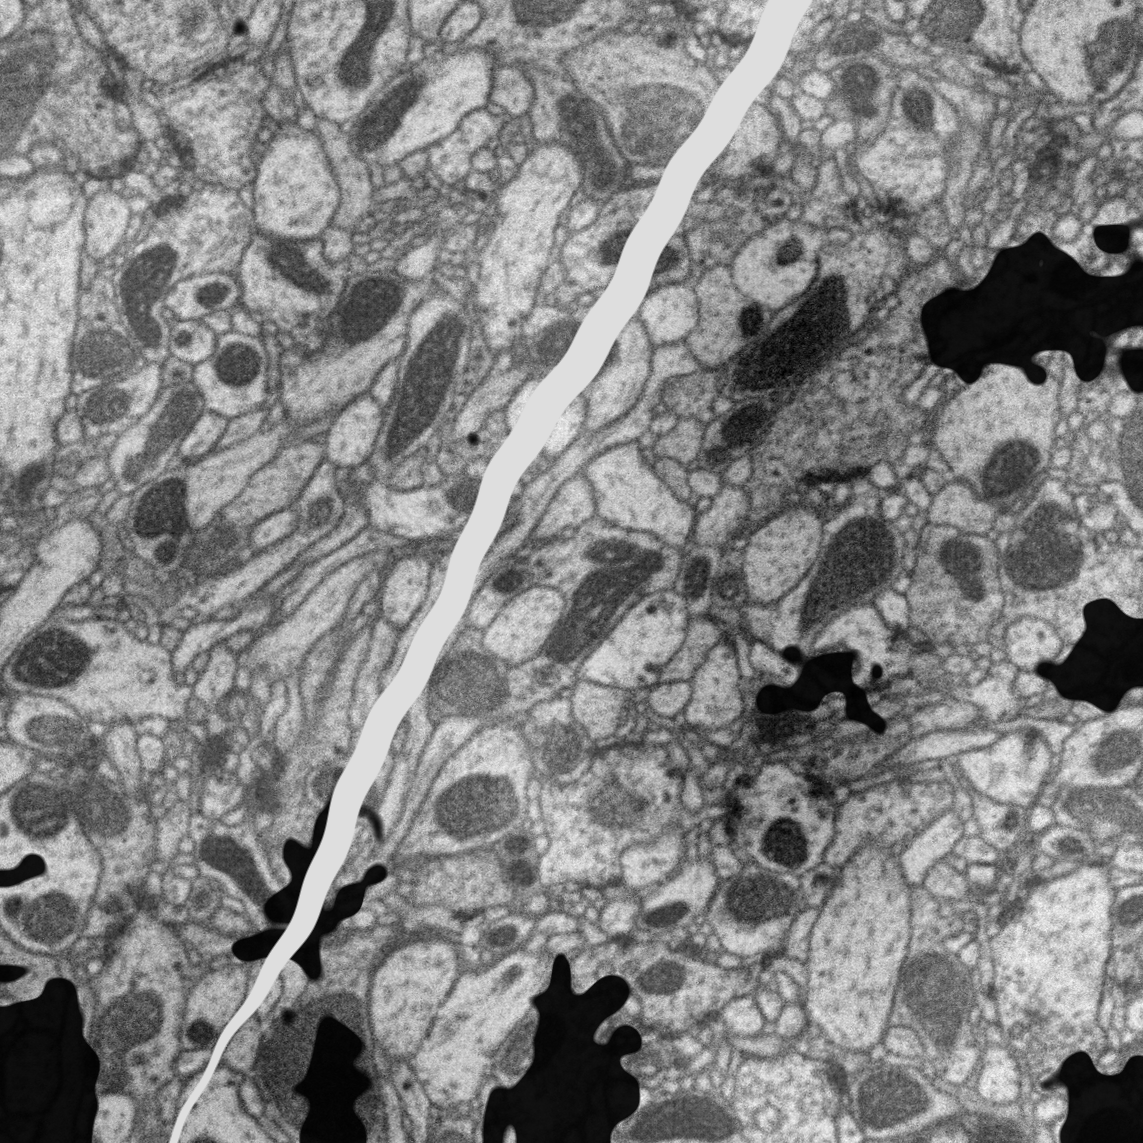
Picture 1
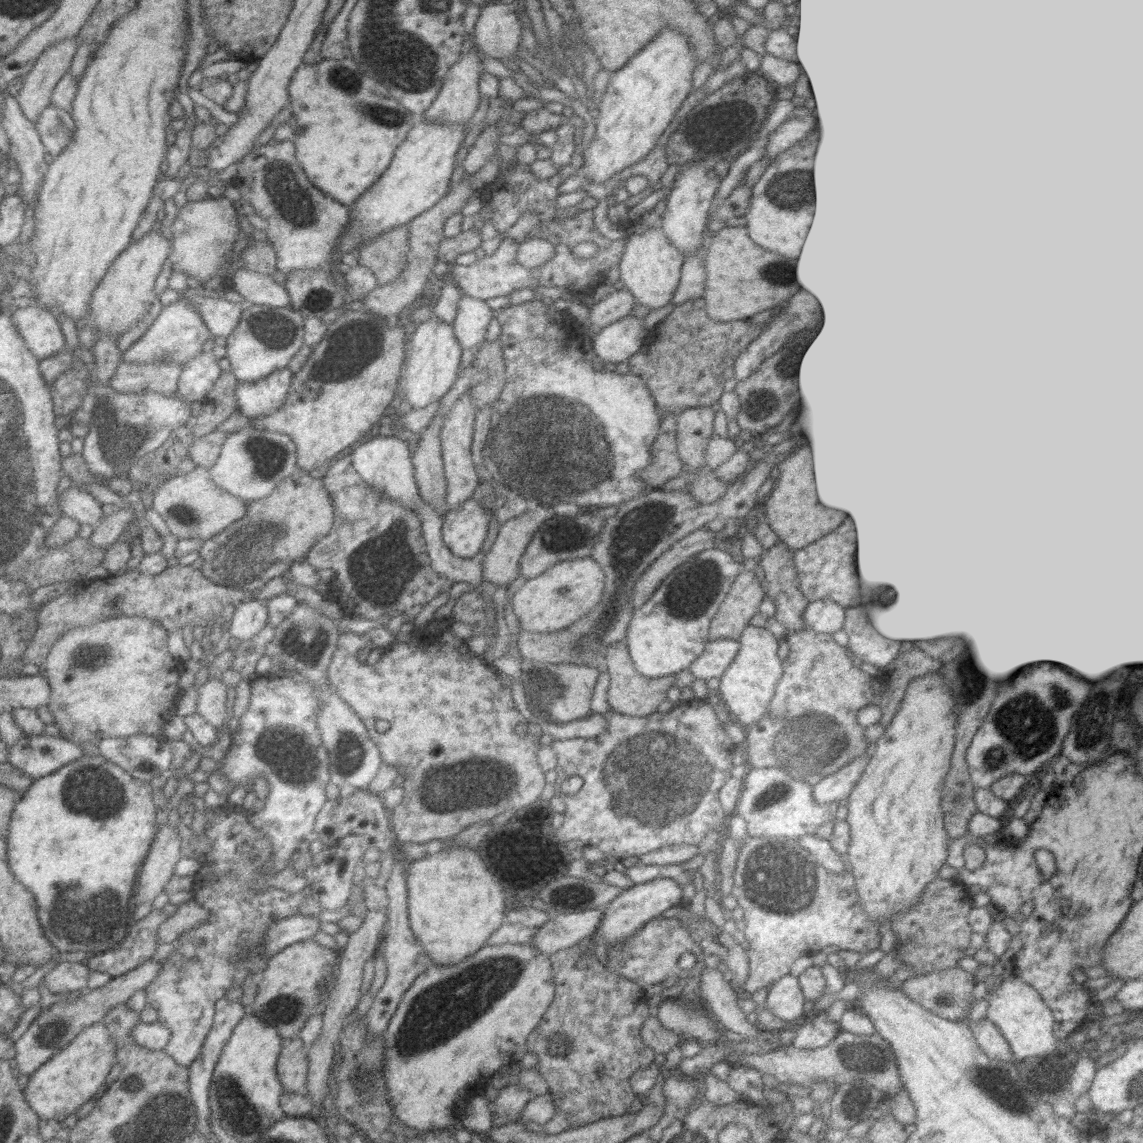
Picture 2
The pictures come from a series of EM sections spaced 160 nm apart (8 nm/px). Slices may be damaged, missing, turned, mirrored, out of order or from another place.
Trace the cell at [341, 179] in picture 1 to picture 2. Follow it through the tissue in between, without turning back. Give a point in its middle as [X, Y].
[386, 256]

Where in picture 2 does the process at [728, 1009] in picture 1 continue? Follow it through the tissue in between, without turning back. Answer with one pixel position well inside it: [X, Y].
[784, 1000]

